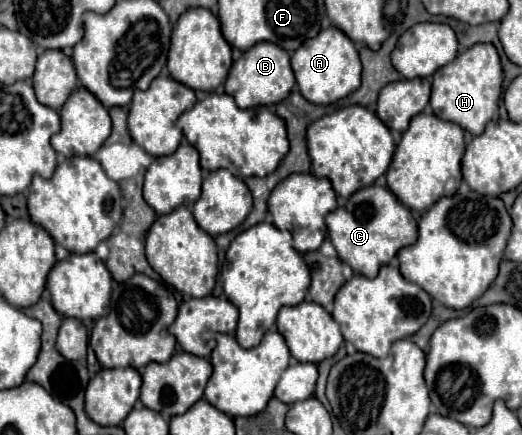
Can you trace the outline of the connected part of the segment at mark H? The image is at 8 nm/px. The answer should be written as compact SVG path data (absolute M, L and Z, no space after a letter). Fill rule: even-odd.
M474 44L468 50L460 52L450 64L442 66L434 74L430 106L438 118L454 122L462 130L478 136L484 132L488 120L498 110L500 94L502 94L502 66L496 48L492 44Z

